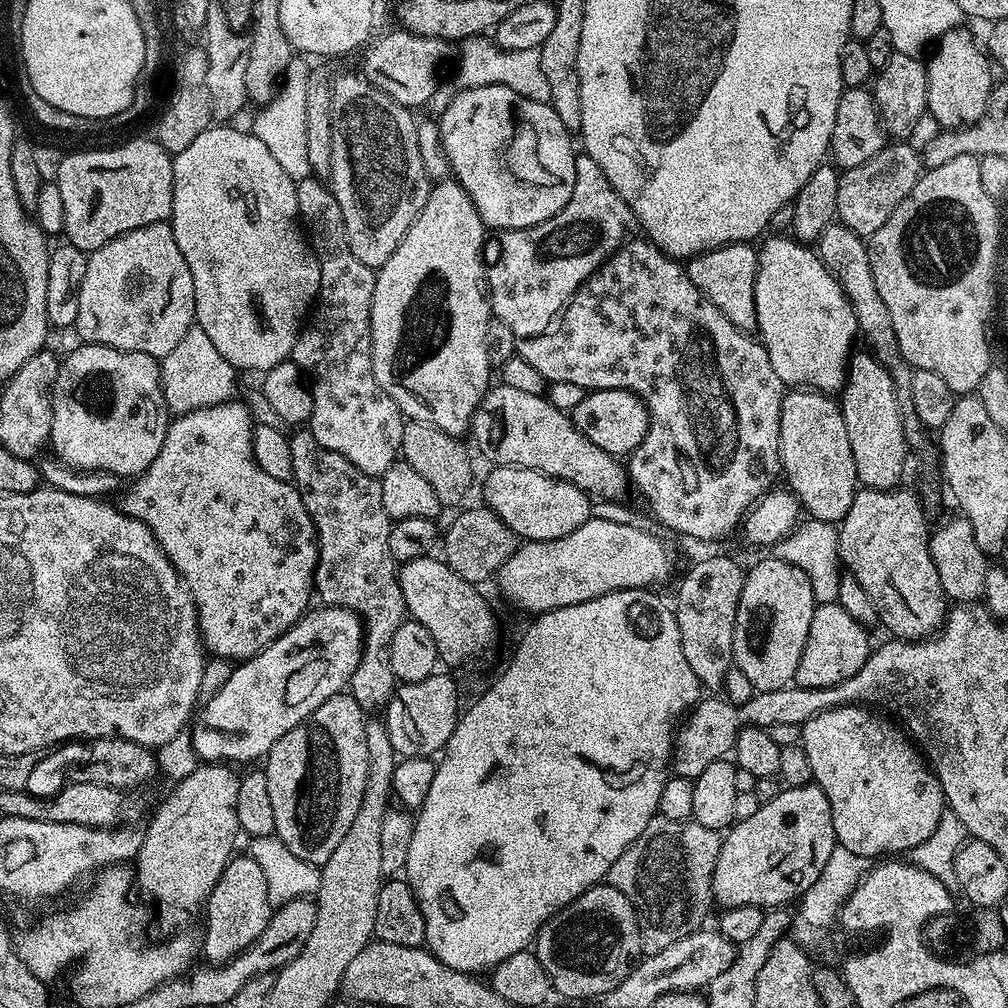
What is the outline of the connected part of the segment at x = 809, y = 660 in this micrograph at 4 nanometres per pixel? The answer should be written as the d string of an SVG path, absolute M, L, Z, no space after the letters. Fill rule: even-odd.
M838 603L817 604L814 618L810 618L810 634L798 662L795 683L802 688L825 688L846 682L868 661L869 629L860 624Z

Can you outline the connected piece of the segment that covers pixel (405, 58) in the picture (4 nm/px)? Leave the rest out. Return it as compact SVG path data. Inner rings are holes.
M403 30L395 31L385 31L381 40L376 38L371 41L370 47L363 53L365 56L362 75L365 80L378 86L382 94L394 98L394 102L398 102L402 107L409 110L420 107L423 109L428 99L438 90L436 79L439 78L440 67L448 56L449 41L426 38Z

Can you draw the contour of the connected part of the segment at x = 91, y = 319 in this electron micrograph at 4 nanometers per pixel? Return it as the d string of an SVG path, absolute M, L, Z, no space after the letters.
M171 223L151 224L150 226L142 226L138 230L130 230L118 238L106 242L106 246L94 250L88 256L86 278L82 278L82 286L78 290L78 318L74 325L74 332L81 336L79 339L83 343L101 344L102 346L110 346L119 352L137 352L138 354L163 358L166 354L170 354L170 350L174 350L174 346L178 346L178 342L182 342L188 329L193 327L195 319L194 278L190 278L190 266L186 266L186 258L182 258L182 250L178 250L178 242L174 242Z

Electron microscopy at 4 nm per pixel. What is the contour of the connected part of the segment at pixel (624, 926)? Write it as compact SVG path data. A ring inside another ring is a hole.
M598 883L564 908L558 909L541 926L536 933L534 951L538 962L542 962L557 997L565 996L568 1000L592 1000L595 996L603 998L632 973L641 955L640 927L636 921L634 906L630 906L626 894L622 894L611 884Z

